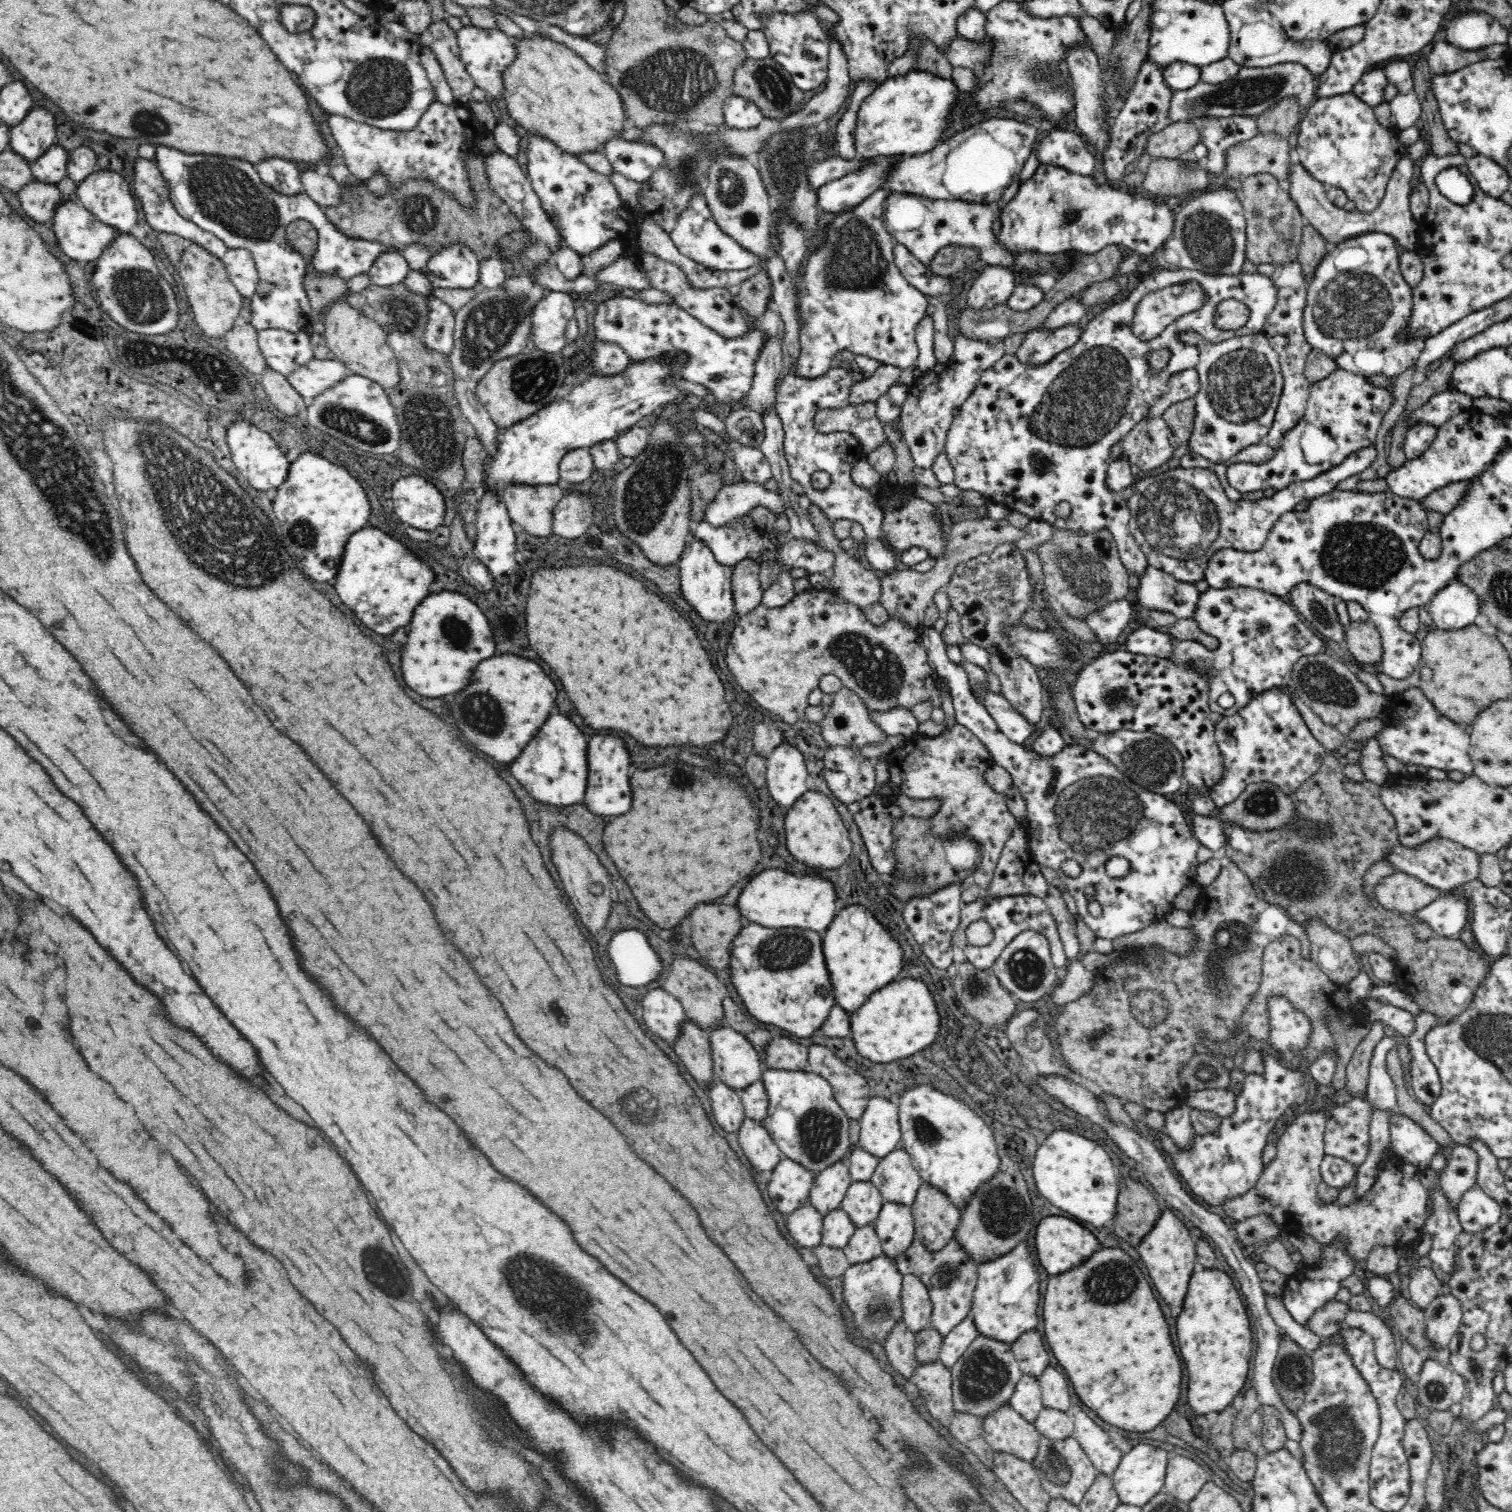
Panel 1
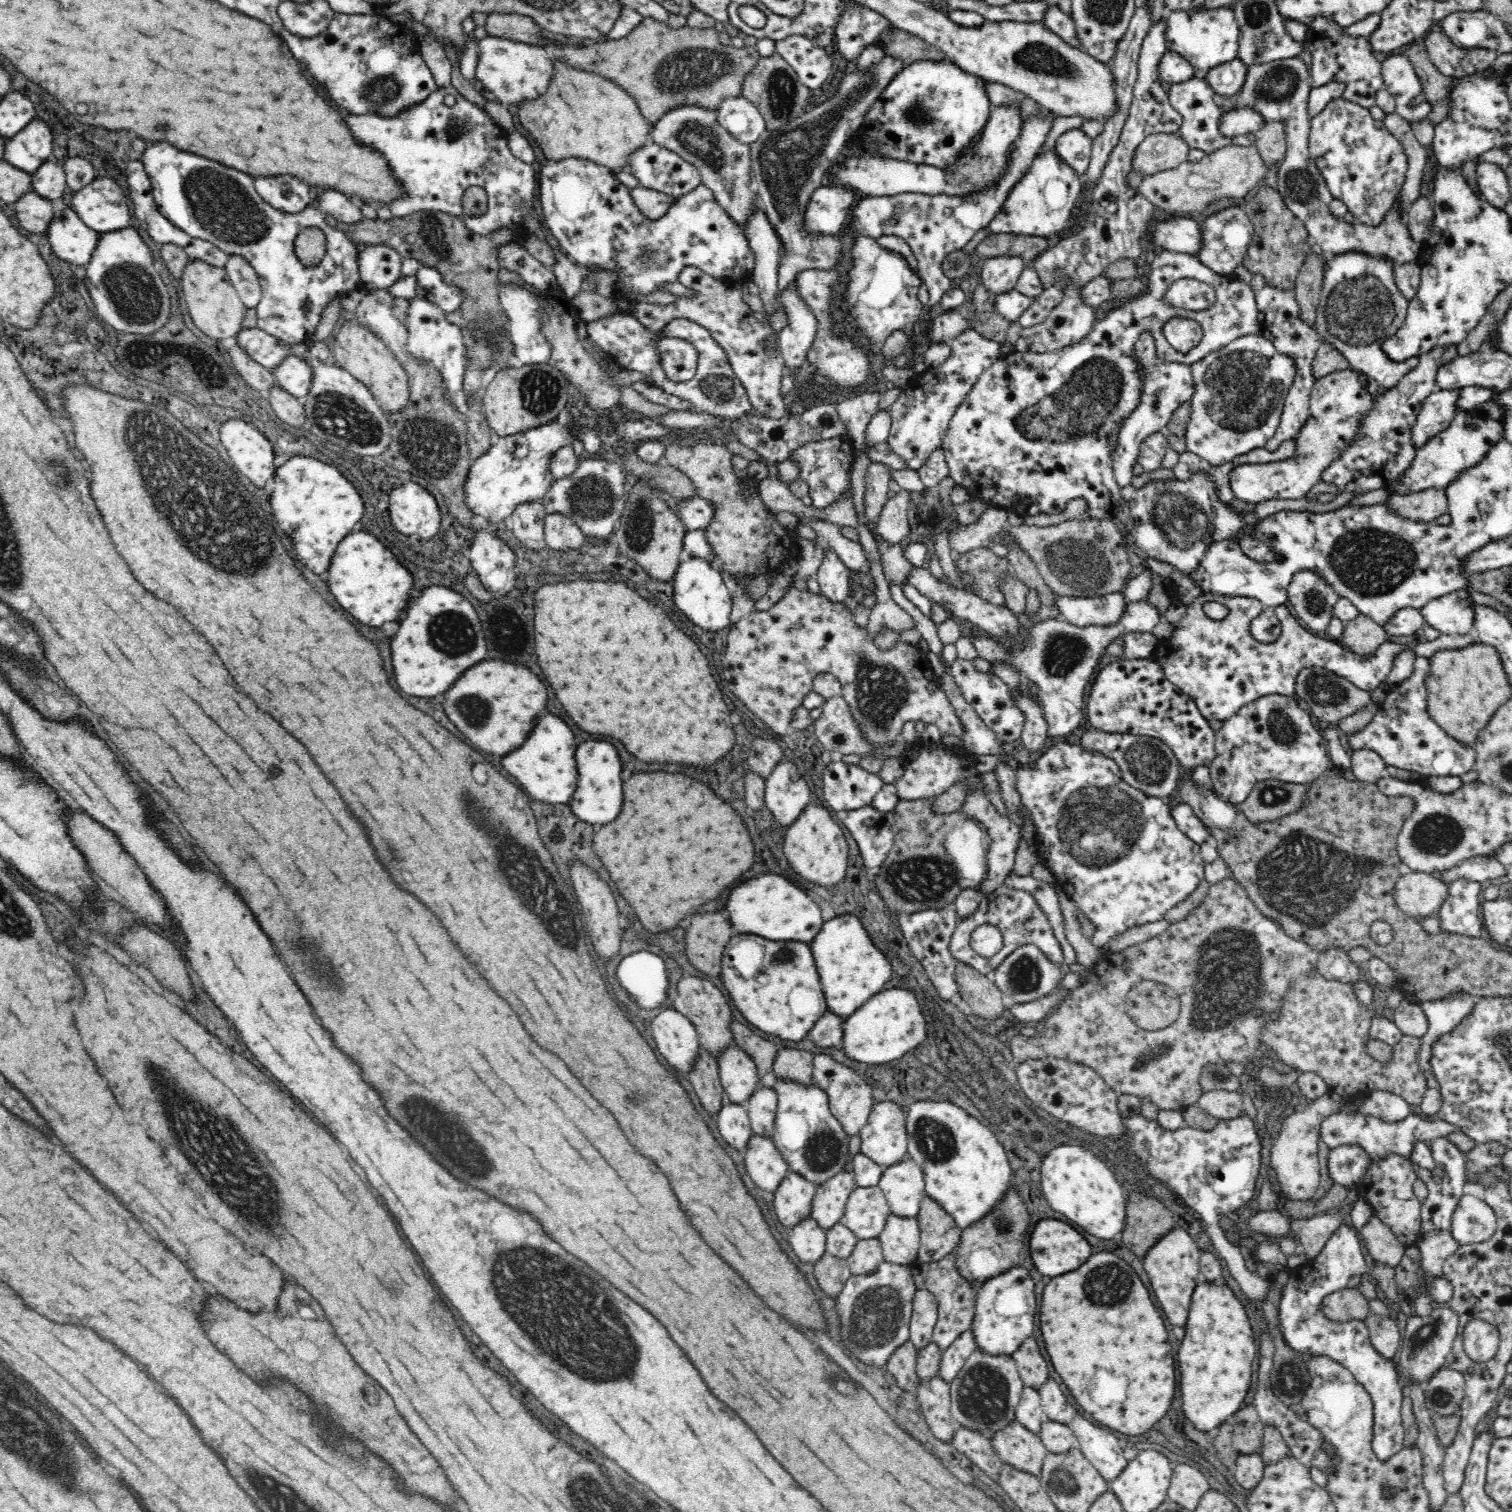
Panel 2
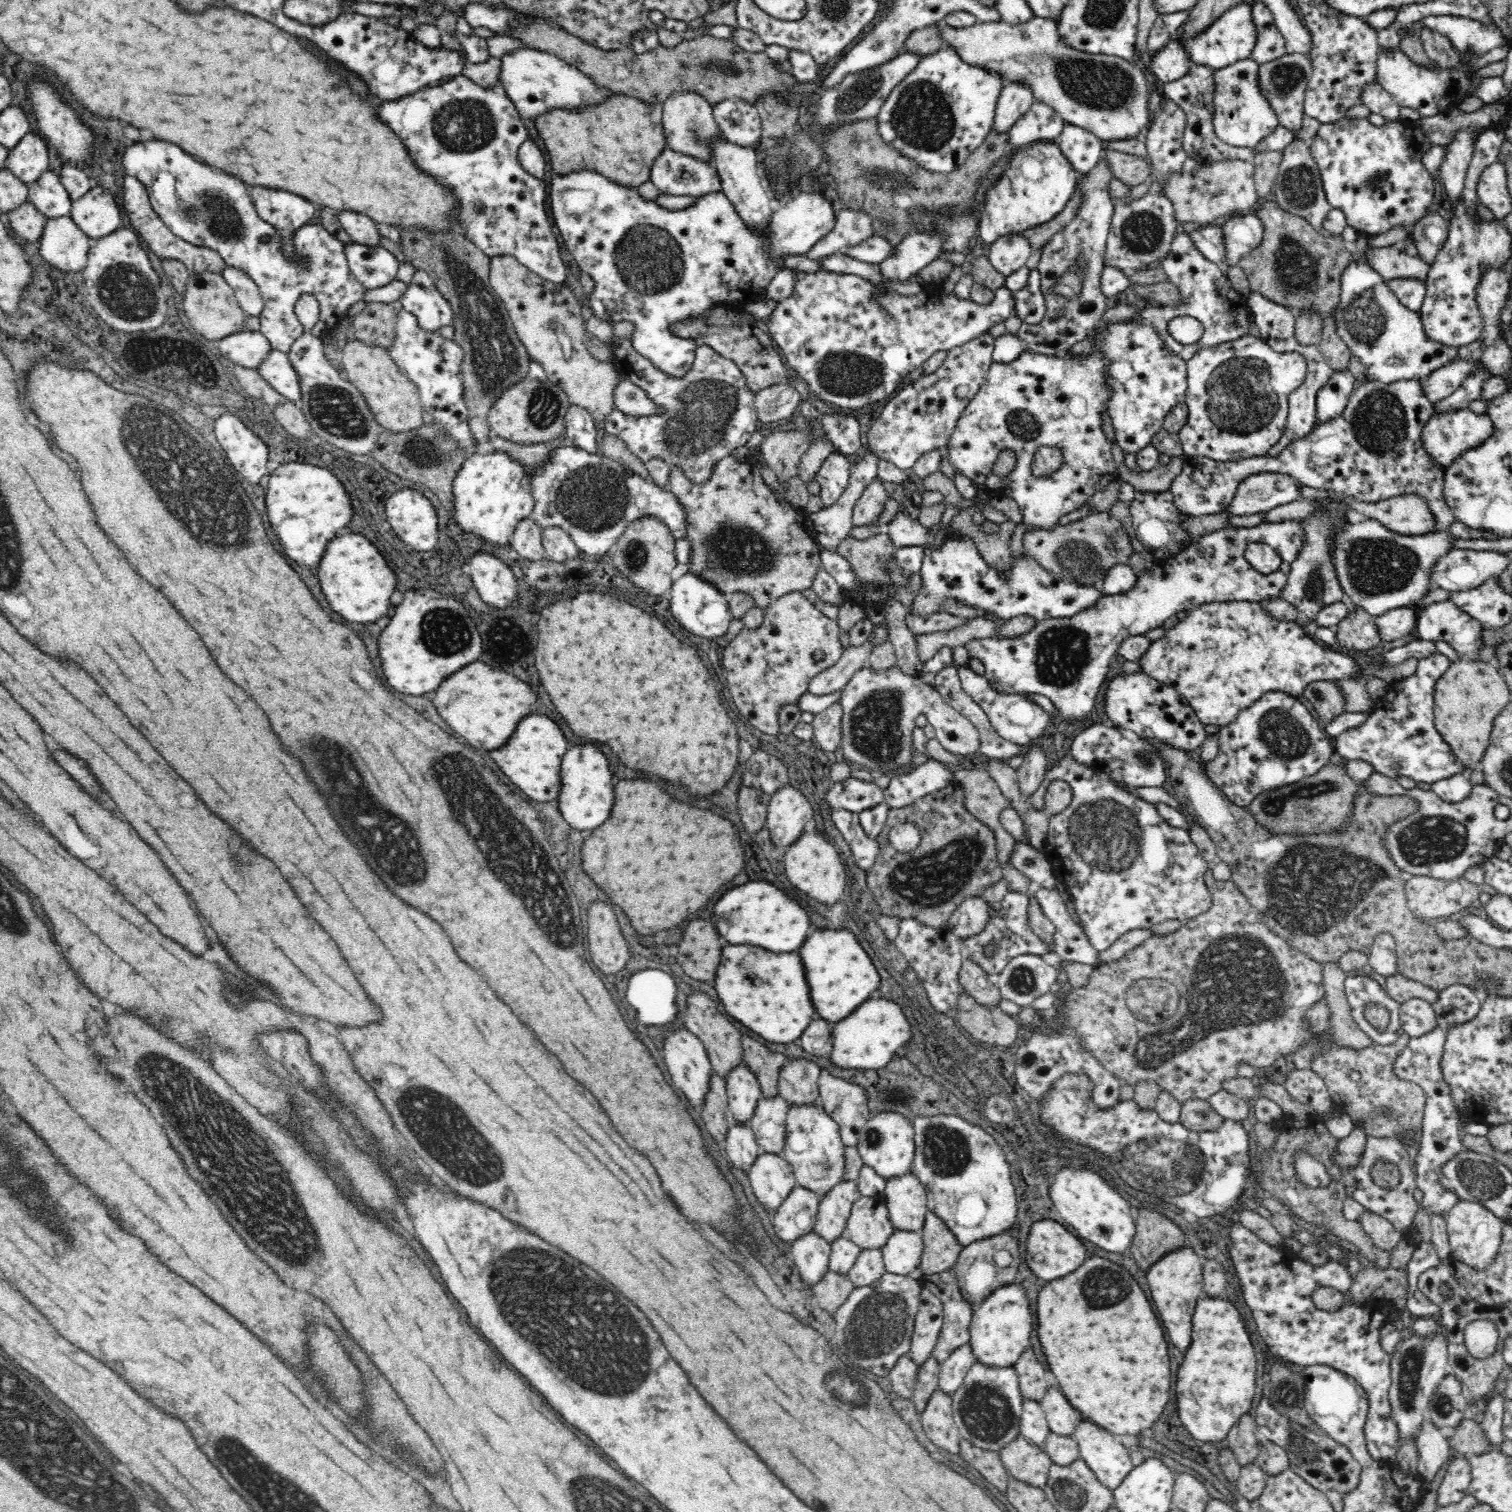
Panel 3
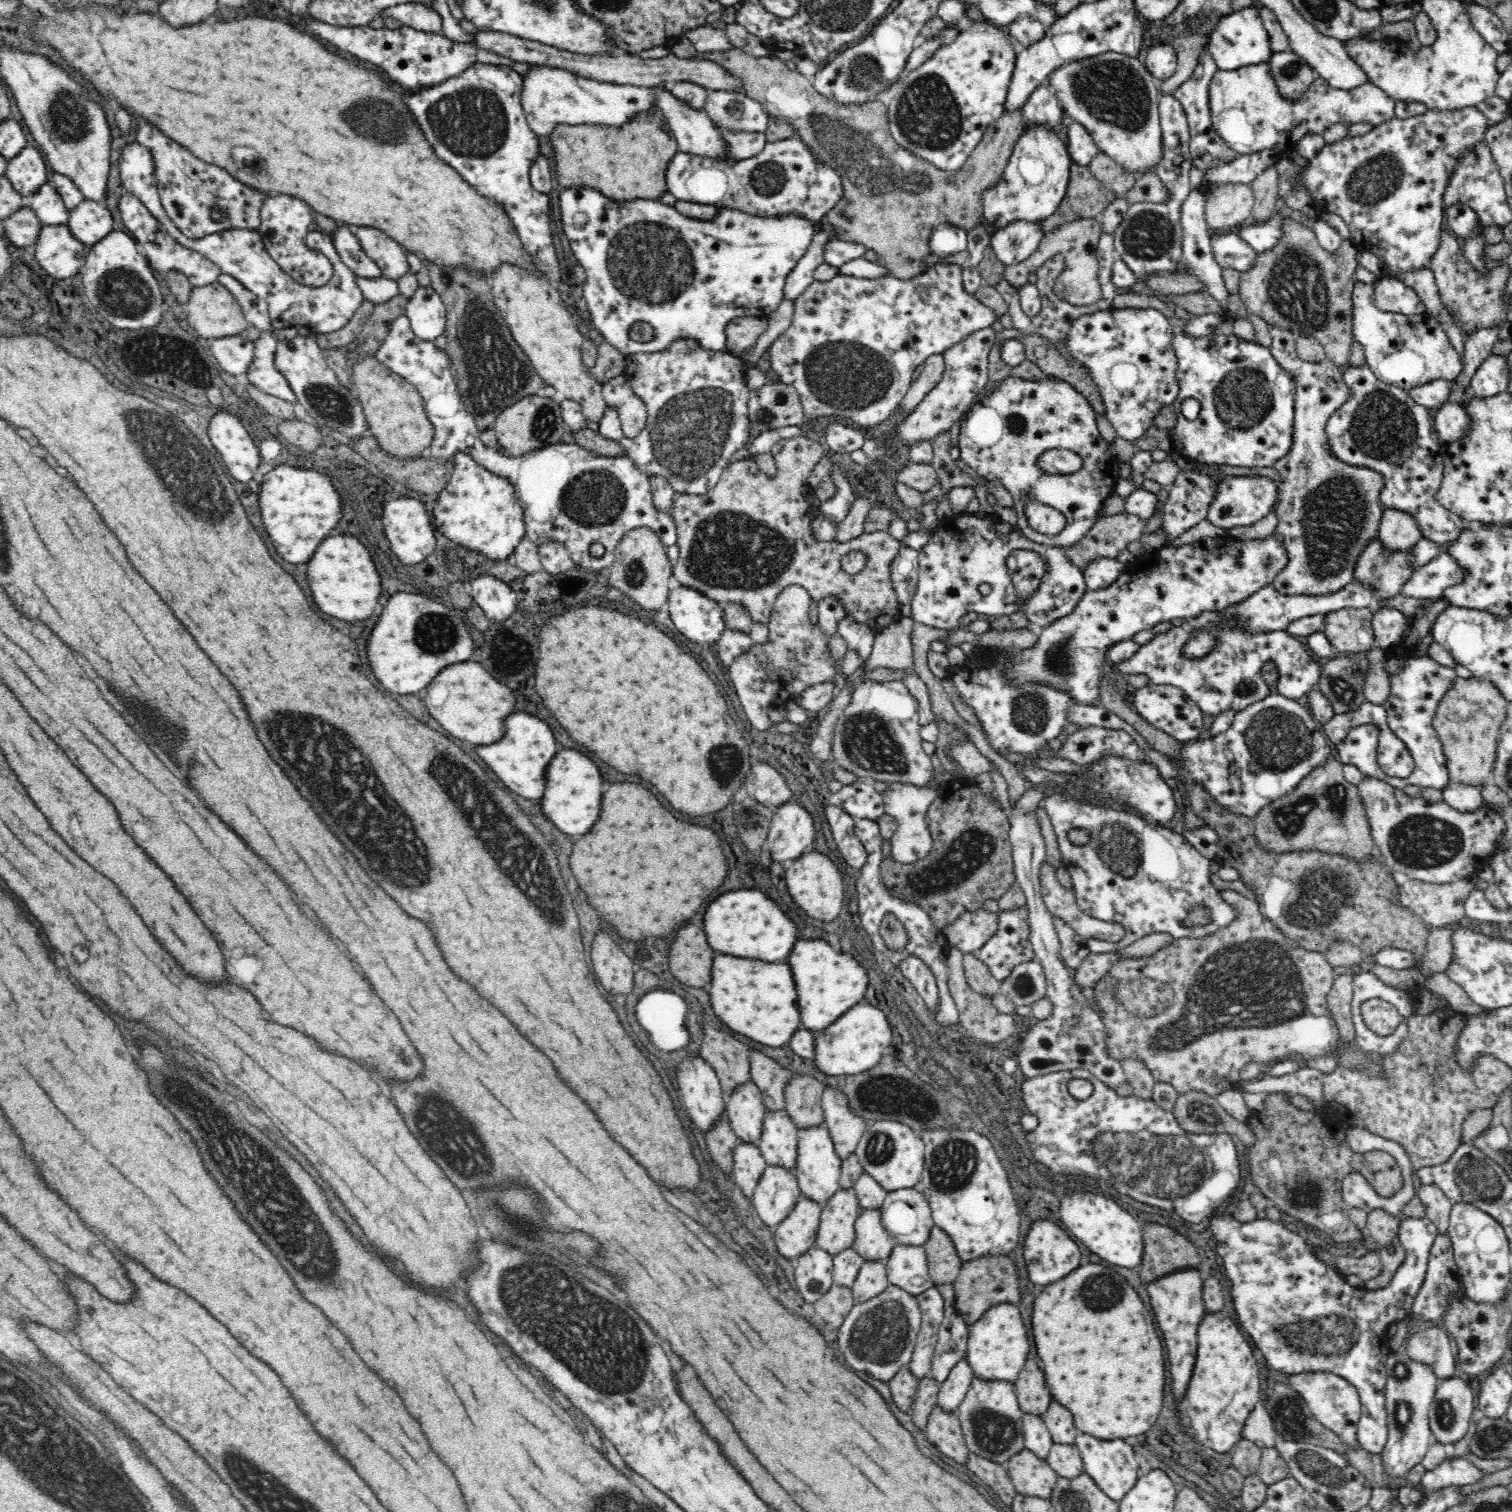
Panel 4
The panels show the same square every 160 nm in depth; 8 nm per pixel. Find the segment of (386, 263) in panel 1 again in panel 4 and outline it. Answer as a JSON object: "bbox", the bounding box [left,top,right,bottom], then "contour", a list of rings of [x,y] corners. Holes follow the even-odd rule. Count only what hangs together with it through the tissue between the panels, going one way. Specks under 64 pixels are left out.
{"bbox":[330,224,381,278],"contour":[[[339,224],[336,226],[336,230],[330,233],[330,237],[332,237],[332,243],[334,243],[340,259],[348,265],[348,268],[352,269],[355,276],[362,278],[381,276],[380,267],[364,252],[361,242],[348,225]]]}

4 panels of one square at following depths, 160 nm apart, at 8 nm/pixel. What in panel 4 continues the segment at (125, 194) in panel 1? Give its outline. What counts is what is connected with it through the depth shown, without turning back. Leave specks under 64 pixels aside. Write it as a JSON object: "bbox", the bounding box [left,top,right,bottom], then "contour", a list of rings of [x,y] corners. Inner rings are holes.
{"bbox":[67,199,114,248],"contour":[[[84,199],[69,210],[67,225],[74,238],[91,248],[114,231],[114,218],[104,203]]]}

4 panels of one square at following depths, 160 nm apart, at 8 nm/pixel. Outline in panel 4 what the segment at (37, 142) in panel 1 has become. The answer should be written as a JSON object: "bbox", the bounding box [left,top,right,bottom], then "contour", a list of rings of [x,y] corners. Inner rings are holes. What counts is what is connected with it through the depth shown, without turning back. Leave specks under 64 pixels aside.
{"bbox":[5,148,47,196],"contour":[[[23,148],[18,156],[8,161],[5,177],[12,183],[14,190],[22,196],[32,196],[39,191],[40,186],[47,182],[46,164],[42,154],[36,148]]]}

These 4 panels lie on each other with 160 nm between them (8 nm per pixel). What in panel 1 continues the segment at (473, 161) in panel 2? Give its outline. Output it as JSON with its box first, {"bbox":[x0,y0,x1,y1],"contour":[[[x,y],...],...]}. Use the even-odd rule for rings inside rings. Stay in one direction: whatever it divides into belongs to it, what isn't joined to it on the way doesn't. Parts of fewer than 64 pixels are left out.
{"bbox":[328,99,492,211],"contour":[[[438,99],[430,104],[427,112],[424,112],[418,120],[418,124],[412,130],[392,131],[384,130],[383,128],[376,128],[364,122],[356,122],[351,118],[340,115],[332,115],[328,118],[328,126],[332,128],[332,136],[335,142],[342,150],[345,164],[348,170],[353,174],[353,178],[367,186],[372,177],[384,175],[386,179],[386,190],[388,194],[393,195],[398,189],[401,189],[408,181],[422,179],[422,181],[430,181],[434,183],[440,191],[444,191],[446,195],[452,195],[460,206],[464,207],[466,211],[475,209],[477,200],[475,197],[475,190],[471,180],[469,179],[465,160],[474,155],[482,156],[482,163],[484,163],[484,171],[486,171],[487,178],[487,164],[485,158],[492,155],[492,152],[484,152],[481,148],[481,140],[492,132],[482,125],[482,122],[477,119],[476,115],[472,114],[467,104],[462,104],[456,100],[452,100],[452,105],[446,105]]]}

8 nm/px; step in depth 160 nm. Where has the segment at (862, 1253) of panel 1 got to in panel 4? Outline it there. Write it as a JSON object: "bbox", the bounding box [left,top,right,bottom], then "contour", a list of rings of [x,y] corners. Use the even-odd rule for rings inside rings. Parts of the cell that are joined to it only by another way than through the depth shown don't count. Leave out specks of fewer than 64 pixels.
{"bbox":[851,1261,889,1304],"contour":[[[866,1261],[860,1274],[851,1286],[854,1304],[880,1296],[889,1287],[886,1263],[884,1261]]]}

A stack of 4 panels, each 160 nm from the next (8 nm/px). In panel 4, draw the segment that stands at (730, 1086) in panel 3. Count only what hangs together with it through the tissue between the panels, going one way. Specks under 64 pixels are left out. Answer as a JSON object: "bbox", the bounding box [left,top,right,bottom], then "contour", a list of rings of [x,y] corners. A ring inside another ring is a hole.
{"bbox":[726,1081,767,1145],"contour":[[[748,1081],[727,1099],[726,1113],[739,1142],[758,1145],[767,1108],[756,1083]]]}

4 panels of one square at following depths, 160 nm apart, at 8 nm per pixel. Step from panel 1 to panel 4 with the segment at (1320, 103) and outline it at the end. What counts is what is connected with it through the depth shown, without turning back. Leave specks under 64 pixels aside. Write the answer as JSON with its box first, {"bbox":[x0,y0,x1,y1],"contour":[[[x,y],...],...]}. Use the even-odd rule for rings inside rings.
{"bbox":[1275,107,1488,280],"contour":[[[1477,107],[1454,111],[1428,111],[1425,114],[1401,119],[1394,117],[1364,135],[1345,136],[1333,145],[1324,146],[1318,156],[1306,166],[1281,158],[1275,165],[1278,172],[1278,196],[1286,198],[1294,189],[1306,189],[1312,197],[1316,212],[1334,213],[1349,226],[1351,240],[1359,252],[1371,252],[1386,260],[1388,270],[1383,276],[1401,280],[1406,273],[1426,269],[1441,243],[1443,198],[1453,168],[1465,155],[1485,140],[1488,121]]]}

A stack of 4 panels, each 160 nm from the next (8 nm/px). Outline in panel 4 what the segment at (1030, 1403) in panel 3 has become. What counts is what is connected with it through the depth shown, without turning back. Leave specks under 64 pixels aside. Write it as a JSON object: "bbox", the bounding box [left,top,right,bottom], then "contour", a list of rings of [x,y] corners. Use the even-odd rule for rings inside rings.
{"bbox":[1021,1413,1053,1460],"contour":[[[1023,1413],[1021,1419],[1025,1448],[1032,1451],[1040,1459],[1047,1460],[1053,1439],[1046,1423],[1041,1417],[1026,1413]]]}

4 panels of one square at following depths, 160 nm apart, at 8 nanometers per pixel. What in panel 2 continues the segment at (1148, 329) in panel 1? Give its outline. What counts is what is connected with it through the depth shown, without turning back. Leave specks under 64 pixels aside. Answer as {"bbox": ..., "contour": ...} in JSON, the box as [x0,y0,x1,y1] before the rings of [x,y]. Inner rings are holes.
{"bbox":[1113,279,1216,487],"contour":[[[1180,279],[1170,284],[1165,301],[1172,307],[1199,311],[1208,309],[1216,300],[1214,289],[1194,279]],[[1142,334],[1136,340],[1135,354],[1137,370],[1143,381],[1141,383],[1143,392],[1140,393],[1140,400],[1138,400],[1136,408],[1124,418],[1118,428],[1118,447],[1113,453],[1113,471],[1115,479],[1121,487],[1130,485],[1135,476],[1132,466],[1137,462],[1142,442],[1155,432],[1165,431],[1168,421],[1177,407],[1183,402],[1189,401],[1195,392],[1195,383],[1189,366],[1180,362],[1165,362],[1165,360],[1158,359],[1156,342],[1150,334]]]}

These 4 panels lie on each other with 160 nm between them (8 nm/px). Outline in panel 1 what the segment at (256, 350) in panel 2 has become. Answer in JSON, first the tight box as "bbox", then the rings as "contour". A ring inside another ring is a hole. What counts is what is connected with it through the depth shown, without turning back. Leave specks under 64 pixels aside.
{"bbox":[256,327,314,375],"contour":[[[270,327],[256,332],[256,343],[267,367],[283,375],[314,359],[310,340],[310,334],[304,331],[294,334]]]}

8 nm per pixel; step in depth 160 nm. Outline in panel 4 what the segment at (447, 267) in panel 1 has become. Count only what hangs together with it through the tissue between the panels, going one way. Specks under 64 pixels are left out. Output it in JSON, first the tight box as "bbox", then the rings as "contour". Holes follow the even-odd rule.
{"bbox":[405,286,448,342],"contour":[[[419,286],[407,302],[405,316],[418,338],[433,342],[438,336],[445,335],[448,313],[432,286]]]}

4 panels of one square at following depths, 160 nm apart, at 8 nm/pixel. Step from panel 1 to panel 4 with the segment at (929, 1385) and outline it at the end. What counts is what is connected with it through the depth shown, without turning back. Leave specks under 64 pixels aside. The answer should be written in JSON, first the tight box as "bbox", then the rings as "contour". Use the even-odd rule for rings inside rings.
{"bbox":[925,1406,971,1464],"contour":[[[937,1406],[930,1413],[925,1434],[928,1442],[944,1456],[955,1460],[958,1464],[967,1464],[971,1452],[965,1443],[957,1413],[946,1413],[942,1407]]]}

